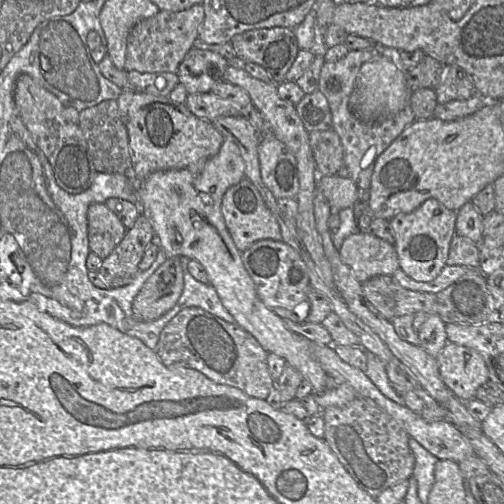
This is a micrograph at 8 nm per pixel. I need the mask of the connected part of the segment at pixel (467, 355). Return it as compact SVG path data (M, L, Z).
M447 342L436 359L442 380L463 402L474 398L477 389L489 380L485 360L474 349Z

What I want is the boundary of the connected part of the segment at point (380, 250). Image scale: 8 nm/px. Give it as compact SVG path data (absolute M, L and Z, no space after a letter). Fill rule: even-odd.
M351 234L343 241L338 253L361 283L376 276L393 275L400 269L395 246L372 234Z

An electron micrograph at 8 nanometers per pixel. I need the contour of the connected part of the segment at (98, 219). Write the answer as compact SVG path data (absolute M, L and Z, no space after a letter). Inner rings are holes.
M91 204L87 218L90 252L104 259L121 242L127 229L105 204Z

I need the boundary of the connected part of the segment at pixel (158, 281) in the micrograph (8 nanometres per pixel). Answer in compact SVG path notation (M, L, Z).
M179 257L167 258L147 279L132 304L132 314L140 321L153 321L168 312L184 287L184 267Z

